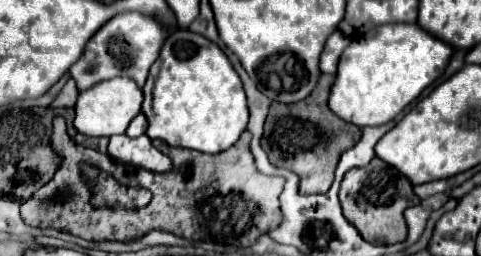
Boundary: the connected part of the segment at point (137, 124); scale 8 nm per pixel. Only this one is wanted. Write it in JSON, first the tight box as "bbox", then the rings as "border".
{"bbox":[127,113,147,137],"border":[[[139,113],[139,115],[129,123],[127,135],[129,135],[129,137],[139,137],[139,135],[143,135],[145,131],[147,131],[147,119],[145,119],[143,113]]]}

